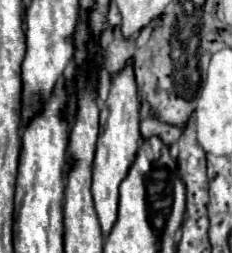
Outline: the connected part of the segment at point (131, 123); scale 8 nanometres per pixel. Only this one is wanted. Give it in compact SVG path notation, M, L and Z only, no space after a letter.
M132 59L126 61L126 67L112 77L110 95L100 111L100 131L96 141L96 153L92 161L92 197L94 207L100 219L102 233L108 235L114 219L118 215L118 183L126 177L126 167L130 167L130 159L134 159L134 151L138 151L140 143L140 111L138 111L138 89L134 81Z

